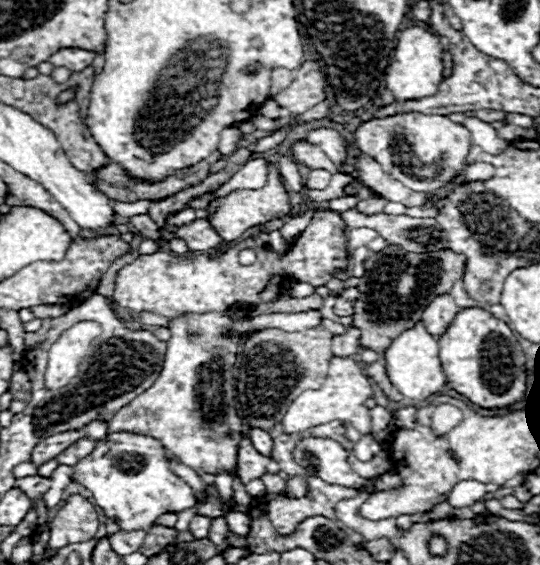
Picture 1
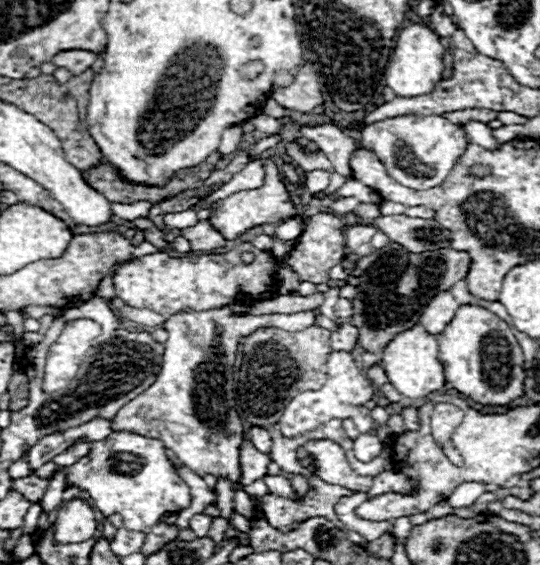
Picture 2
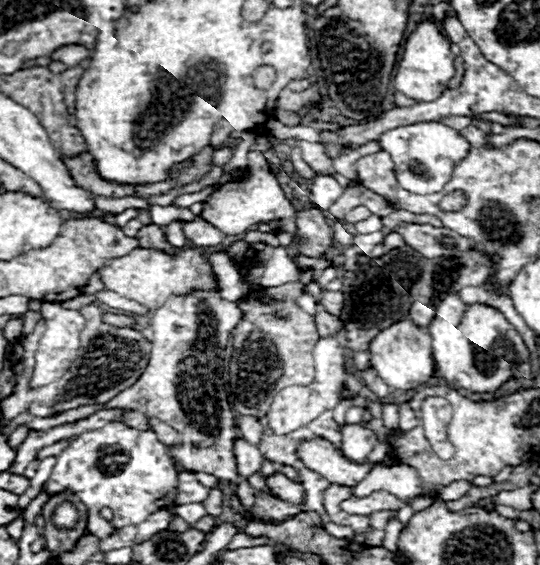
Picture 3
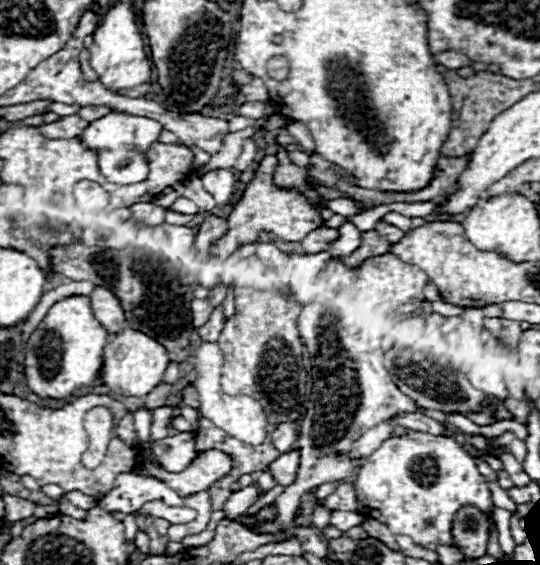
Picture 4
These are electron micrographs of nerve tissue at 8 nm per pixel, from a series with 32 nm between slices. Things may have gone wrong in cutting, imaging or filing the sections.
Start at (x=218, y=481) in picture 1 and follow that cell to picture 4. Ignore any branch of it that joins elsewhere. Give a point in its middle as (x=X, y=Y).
(x=322, y=517)

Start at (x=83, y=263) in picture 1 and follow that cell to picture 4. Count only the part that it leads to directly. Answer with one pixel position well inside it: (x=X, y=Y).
(x=466, y=277)

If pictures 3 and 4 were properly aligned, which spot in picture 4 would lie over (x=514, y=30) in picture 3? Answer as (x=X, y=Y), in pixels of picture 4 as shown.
(x=30, y=21)

